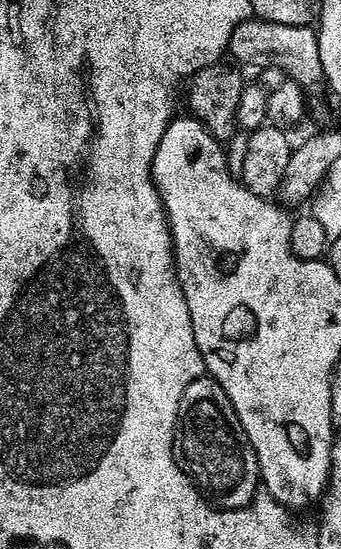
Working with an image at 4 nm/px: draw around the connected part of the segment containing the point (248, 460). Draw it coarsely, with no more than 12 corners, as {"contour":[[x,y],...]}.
{"contour":[[194,379],[176,420],[188,476],[245,509],[260,465],[226,391]]}

